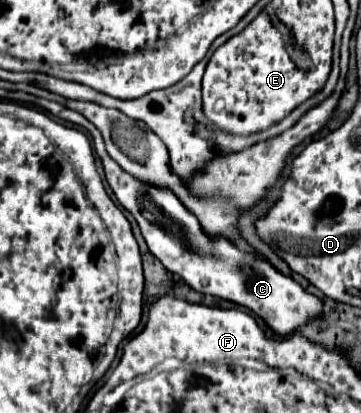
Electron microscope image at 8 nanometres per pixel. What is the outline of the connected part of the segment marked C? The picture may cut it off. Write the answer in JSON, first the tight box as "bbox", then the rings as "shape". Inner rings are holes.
{"bbox":[19,93,325,337],"shape":[[[19,93],[19,101],[39,105],[41,109],[49,111],[51,115],[65,119],[65,121],[71,121],[75,125],[81,125],[91,133],[93,143],[95,143],[95,151],[103,161],[107,183],[113,189],[117,201],[137,219],[141,233],[143,233],[143,239],[149,245],[149,251],[171,273],[181,275],[189,287],[193,287],[199,293],[227,299],[231,303],[247,307],[249,311],[259,315],[275,335],[281,335],[281,337],[293,333],[295,329],[299,329],[299,327],[303,327],[315,319],[321,319],[321,315],[325,313],[325,305],[317,295],[307,293],[295,279],[285,277],[271,263],[257,259],[253,255],[245,255],[243,251],[237,251],[229,241],[225,241],[225,239],[211,241],[201,231],[197,217],[193,213],[189,213],[171,191],[151,187],[151,199],[145,199],[149,185],[133,179],[129,173],[125,173],[109,157],[109,153],[105,151],[105,141],[103,141],[99,129],[91,121],[87,121],[81,113],[71,111],[71,109],[67,109],[55,101],[39,99],[39,97],[29,93]]]}

